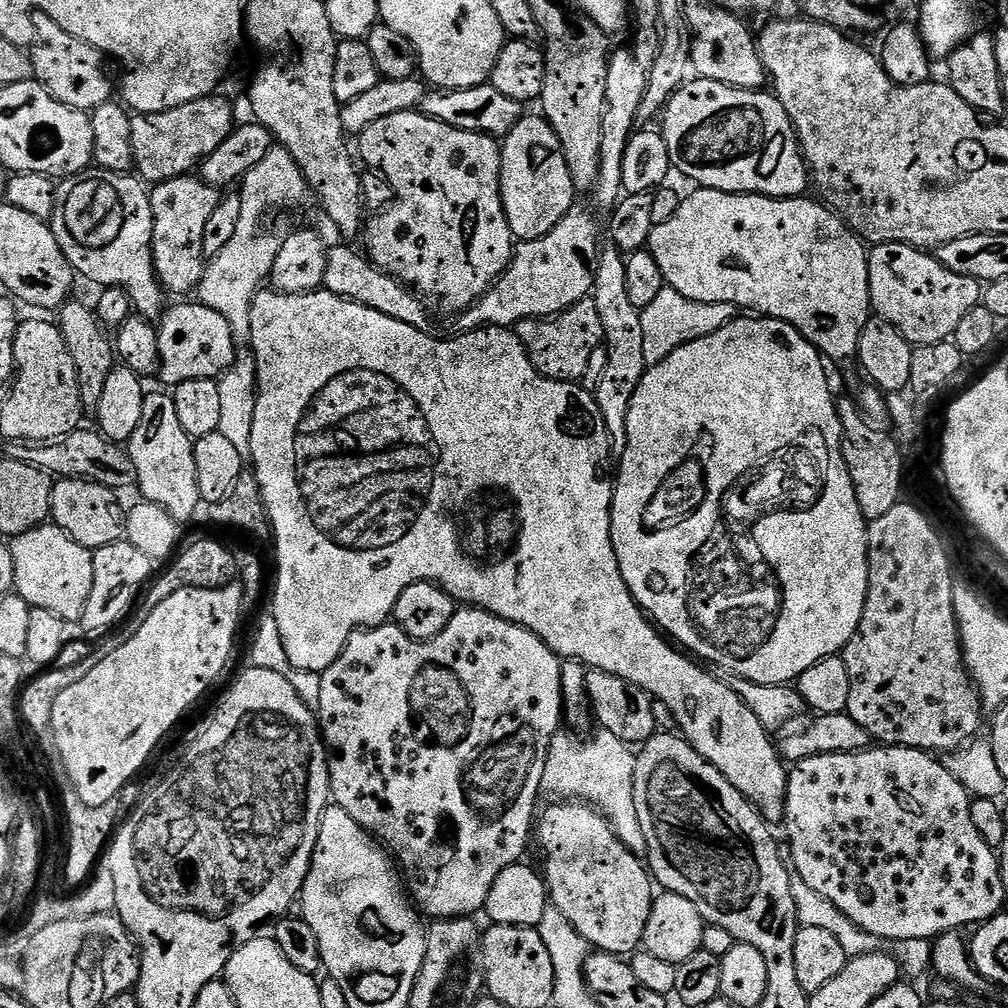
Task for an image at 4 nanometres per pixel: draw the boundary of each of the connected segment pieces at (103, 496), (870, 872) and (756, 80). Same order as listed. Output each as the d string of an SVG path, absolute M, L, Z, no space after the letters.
M57 479L52 486L52 514L51 523L56 524L74 542L90 549L98 549L102 546L110 546L110 542L118 542L125 539L124 518L125 505L120 505L120 500L113 489L95 484L89 480L65 480Z
M869 746L863 752L822 752L818 756L811 756L791 765L788 773L788 796L784 799L782 828L788 831L788 844L792 847L790 864L795 875L800 876L815 893L828 898L862 930L871 932L882 942L888 940L905 942L908 939L924 939L932 942L946 932L964 930L967 924L979 926L985 920L1000 915L1005 907L1006 890L1000 877L1000 857L997 849L991 848L986 838L978 834L974 818L970 818L973 797L962 786L962 782L958 782L958 778L950 774L947 763L940 761L939 764L936 760L939 759L933 753L923 752L920 748Z
M708 2L689 3L686 11L692 31L692 66L699 79L722 82L742 90L760 90L769 83L757 37L740 21L743 19L737 13L713 8Z

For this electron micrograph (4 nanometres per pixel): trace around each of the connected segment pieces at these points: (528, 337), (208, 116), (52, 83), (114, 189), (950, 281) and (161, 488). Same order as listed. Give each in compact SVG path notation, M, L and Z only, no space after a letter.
M590 298L547 320L524 320L515 325L514 331L536 371L548 380L583 381L586 366L590 366L590 354L604 344L602 318L598 318L598 306Z
M220 94L203 96L170 110L133 115L130 122L130 146L132 163L139 179L155 186L191 173L222 142L226 142L226 138L230 138L237 123L235 120L231 102L223 100Z
M33 11L32 30L34 39L30 45L32 75L58 102L80 112L91 113L92 109L109 103L112 96L112 80L104 69L106 57L103 52L90 46L85 40L66 34L45 12Z
M93 167L81 172L79 176L63 177L55 185L54 199L56 208L52 211L50 227L73 273L80 275L81 272L86 279L100 284L101 289L124 288L132 300L133 309L139 315L151 322L159 321L166 308L166 293L160 287L160 280L156 276L156 267L152 261L154 218L149 189L135 175L107 172L104 168Z
M877 244L868 254L870 298L875 315L897 328L913 346L951 341L958 322L982 300L981 281L946 270L935 255L911 244Z
M149 391L144 398L142 406L142 422L138 430L126 441L126 451L132 460L132 465L136 471L134 481L135 487L140 487L140 492L145 501L149 504L162 506L166 514L170 514L175 520L187 522L191 516L195 517L202 507L202 501L198 494L198 478L194 470L194 450L193 439L182 430L182 421L178 419L178 410L174 410L174 402L171 395L166 391Z

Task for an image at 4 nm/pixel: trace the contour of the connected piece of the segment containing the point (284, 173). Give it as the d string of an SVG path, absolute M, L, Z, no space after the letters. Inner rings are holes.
M274 146L266 154L266 158L246 173L238 184L238 195L242 202L242 215L238 218L238 226L234 229L230 242L218 250L216 256L207 261L204 277L198 289L199 303L210 306L210 310L218 310L226 322L230 322L232 339L237 345L247 345L252 339L250 334L250 310L257 294L262 290L260 284L272 275L274 258L280 249L281 237L264 229L264 219L275 208L288 208L291 204L300 204L304 195L309 195L308 183L304 180L298 162L290 154L290 150Z

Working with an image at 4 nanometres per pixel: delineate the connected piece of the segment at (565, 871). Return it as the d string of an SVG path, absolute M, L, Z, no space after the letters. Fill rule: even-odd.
M556 802L553 808L543 809L535 829L535 839L540 839L540 852L544 855L542 875L548 886L551 907L561 914L582 934L596 950L621 958L635 953L644 943L646 922L650 922L650 910L654 899L654 881L641 857L635 856L616 837L612 823L599 808L588 802Z

